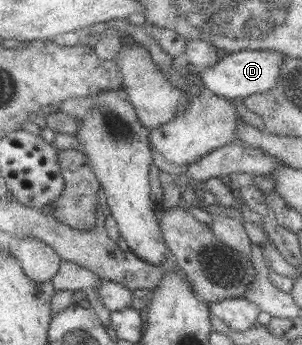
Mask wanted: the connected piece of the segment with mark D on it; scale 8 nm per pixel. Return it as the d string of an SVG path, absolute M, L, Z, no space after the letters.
M243 49L237 52L226 53L225 57L217 60L213 66L205 68L199 73L206 92L221 96L222 98L244 99L247 96L266 93L275 87L281 64L285 55L273 50Z

